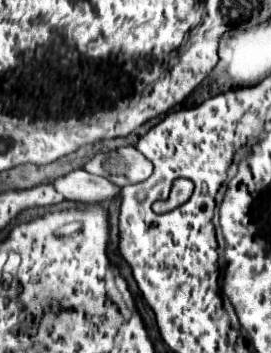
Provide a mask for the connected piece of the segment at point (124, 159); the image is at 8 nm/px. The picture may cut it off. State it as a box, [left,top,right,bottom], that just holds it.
[84,147,152,187]

